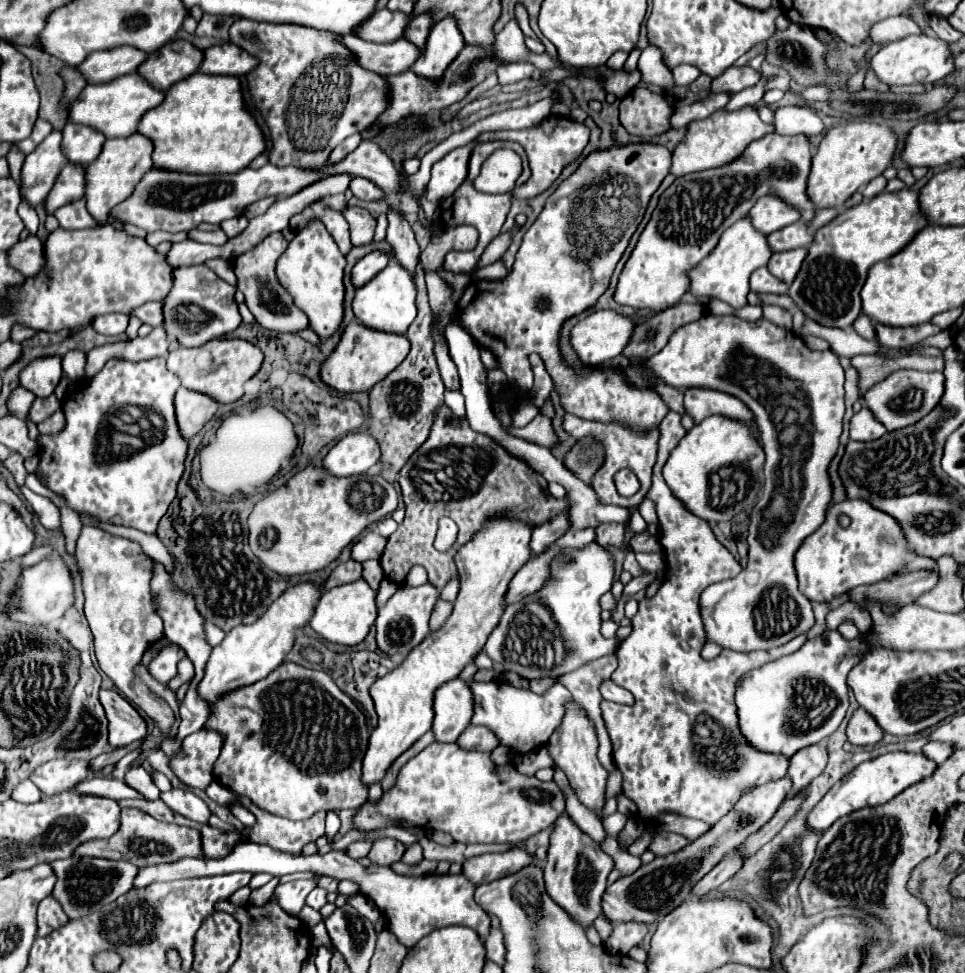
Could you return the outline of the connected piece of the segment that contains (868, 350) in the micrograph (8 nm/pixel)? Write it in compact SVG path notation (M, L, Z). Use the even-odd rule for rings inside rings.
M812 320L804 322L802 328L802 336L820 336L824 340L830 342L830 350L836 356L844 356L844 358L854 358L858 354L880 354L882 346L876 340L864 340L862 336L858 336L852 328L848 330L836 330L836 328L824 328Z

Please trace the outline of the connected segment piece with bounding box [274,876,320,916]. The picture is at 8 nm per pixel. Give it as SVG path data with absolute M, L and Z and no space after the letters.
M312 876L312 878L302 878L302 880L294 880L294 882L286 882L276 886L276 896L278 896L278 904L288 912L288 914L298 914L300 908L304 906L304 898L308 896L310 890L314 890L318 886L320 876Z

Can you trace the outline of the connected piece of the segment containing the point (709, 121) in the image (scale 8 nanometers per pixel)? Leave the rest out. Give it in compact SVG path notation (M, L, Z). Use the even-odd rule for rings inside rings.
M720 108L714 114L710 114L708 118L694 120L694 122L688 124L684 140L678 142L674 152L672 152L670 174L684 176L684 174L690 174L690 172L700 172L700 170L708 170L708 168L728 164L736 156L740 156L752 140L758 140L758 138L766 136L768 132L774 132L774 128L766 126L760 120L756 108L740 108L740 110Z

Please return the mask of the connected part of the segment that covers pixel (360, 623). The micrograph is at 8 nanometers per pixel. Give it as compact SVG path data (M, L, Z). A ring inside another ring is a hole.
M360 578L360 580L348 582L348 584L334 586L328 592L324 592L314 610L310 626L318 636L322 636L328 642L354 646L354 644L360 644L368 636L370 626L376 620L376 614L378 614L378 608L374 602L374 592L368 586L368 582Z

